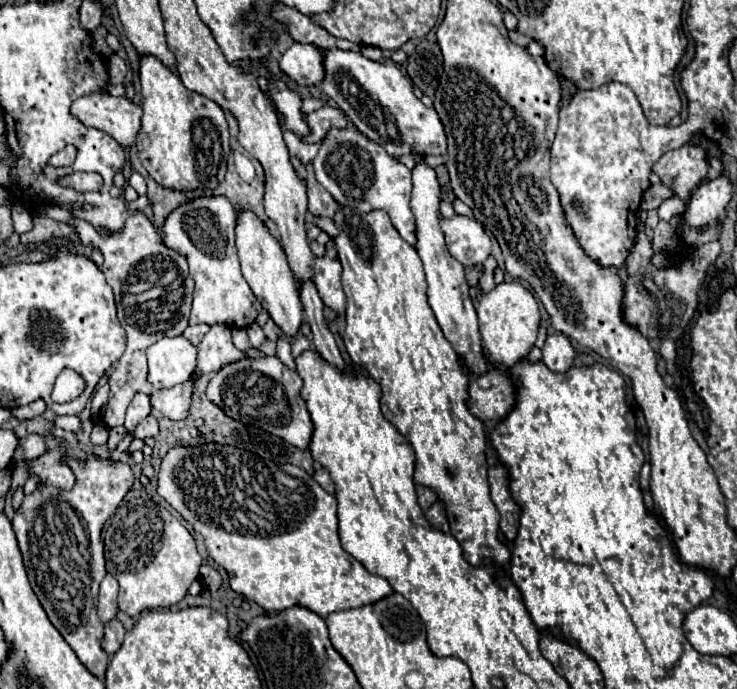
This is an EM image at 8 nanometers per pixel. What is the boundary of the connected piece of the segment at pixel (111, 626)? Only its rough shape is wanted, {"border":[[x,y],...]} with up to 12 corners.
{"border":[[117,618],[105,624],[101,640],[109,656],[119,650],[123,634],[123,624]]}

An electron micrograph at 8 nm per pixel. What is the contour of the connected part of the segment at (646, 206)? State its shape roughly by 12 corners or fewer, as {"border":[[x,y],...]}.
{"border":[[655,184],[643,194],[641,208],[653,210],[673,192]]}

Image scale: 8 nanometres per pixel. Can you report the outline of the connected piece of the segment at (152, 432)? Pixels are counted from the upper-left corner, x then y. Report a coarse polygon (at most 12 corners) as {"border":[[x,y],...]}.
{"border":[[147,416],[135,430],[135,438],[159,434],[159,424]]}

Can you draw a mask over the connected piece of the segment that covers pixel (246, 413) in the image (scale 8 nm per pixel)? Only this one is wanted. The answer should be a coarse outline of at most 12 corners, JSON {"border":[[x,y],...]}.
{"border":[[277,356],[223,366],[207,398],[305,450],[301,378]]}

